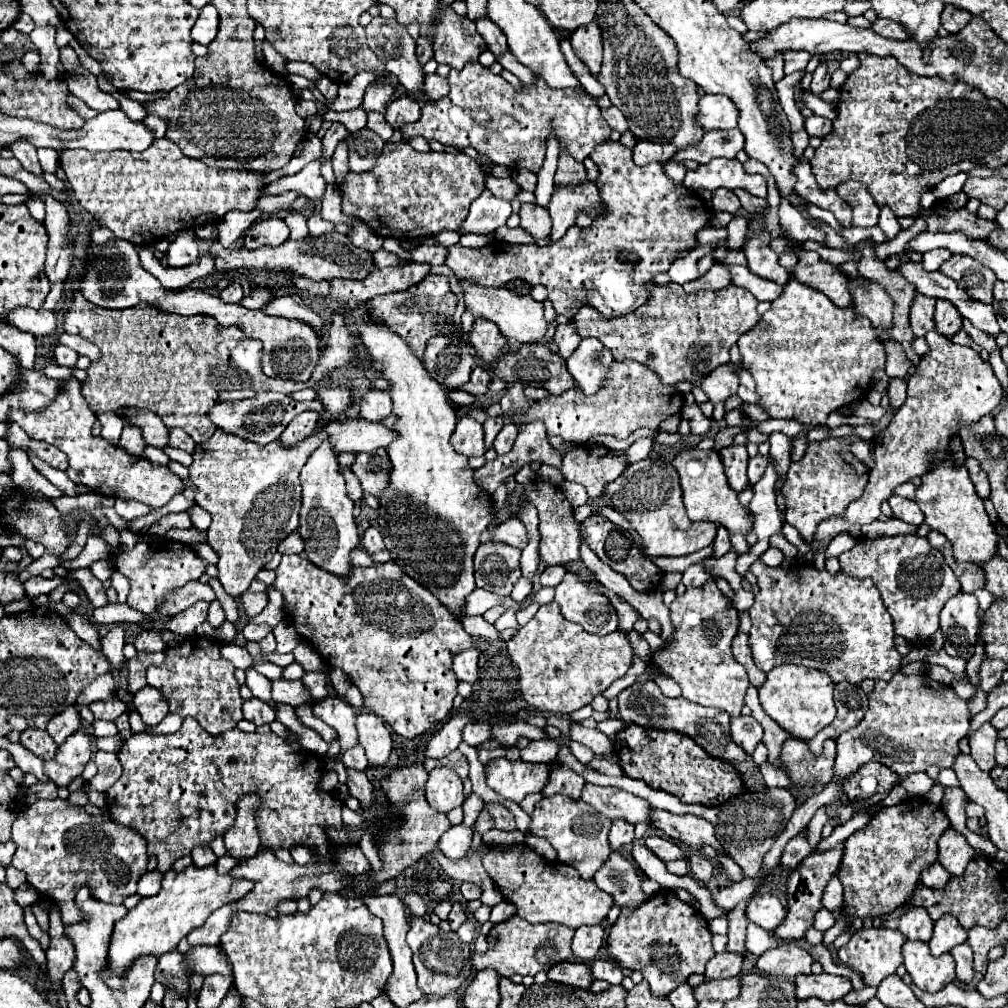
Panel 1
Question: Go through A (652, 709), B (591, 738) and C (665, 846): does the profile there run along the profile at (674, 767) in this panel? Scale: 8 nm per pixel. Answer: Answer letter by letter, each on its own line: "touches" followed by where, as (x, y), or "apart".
A: touches (687, 735)
B: touches (613, 748)
C: apart

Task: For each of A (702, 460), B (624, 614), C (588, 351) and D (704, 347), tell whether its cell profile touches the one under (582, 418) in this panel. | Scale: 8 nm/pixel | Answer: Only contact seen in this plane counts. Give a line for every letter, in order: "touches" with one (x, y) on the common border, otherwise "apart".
A: apart
B: apart
C: touches (599, 386)
D: touches (649, 369)

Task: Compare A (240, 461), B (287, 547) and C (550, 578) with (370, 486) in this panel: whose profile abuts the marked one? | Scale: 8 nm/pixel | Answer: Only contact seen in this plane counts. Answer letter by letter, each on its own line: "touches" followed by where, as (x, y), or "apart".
A: touches (366, 452)
B: apart
C: apart

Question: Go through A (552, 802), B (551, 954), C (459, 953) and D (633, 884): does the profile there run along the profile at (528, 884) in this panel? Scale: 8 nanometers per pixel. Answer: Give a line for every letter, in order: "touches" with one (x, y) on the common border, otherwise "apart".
A: touches (574, 868)
B: touches (545, 922)
C: apart
D: touches (603, 890)

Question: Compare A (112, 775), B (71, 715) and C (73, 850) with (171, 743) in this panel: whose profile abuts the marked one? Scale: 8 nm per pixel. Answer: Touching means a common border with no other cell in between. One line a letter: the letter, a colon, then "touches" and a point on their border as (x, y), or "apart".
A: touches (119, 776)
B: apart
C: touches (133, 829)

